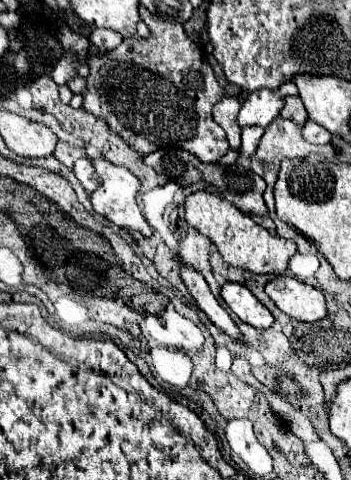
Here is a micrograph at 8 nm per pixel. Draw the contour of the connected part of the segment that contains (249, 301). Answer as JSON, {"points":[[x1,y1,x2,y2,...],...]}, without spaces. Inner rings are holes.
{"points":[[225,283,221,287,221,297,241,321,259,329,273,325,273,315,269,309,241,283]]}

